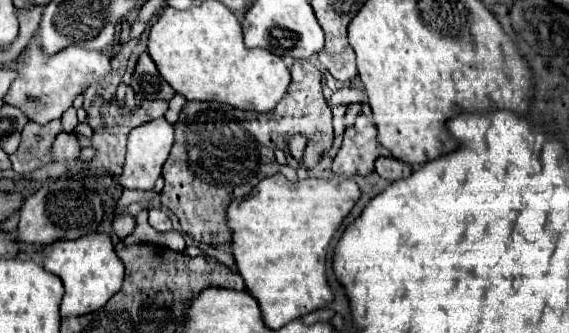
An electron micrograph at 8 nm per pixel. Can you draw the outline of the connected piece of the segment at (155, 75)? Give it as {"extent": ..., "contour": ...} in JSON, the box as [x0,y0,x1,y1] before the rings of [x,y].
{"extent":[130,53,174,101],"contour":[[[142,53],[138,57],[130,87],[134,89],[134,93],[138,97],[144,97],[146,101],[154,101],[154,99],[164,99],[170,101],[174,97],[174,89],[166,83],[166,79],[158,73],[154,61],[150,59],[148,53]]]}

